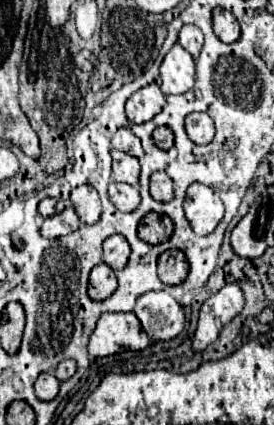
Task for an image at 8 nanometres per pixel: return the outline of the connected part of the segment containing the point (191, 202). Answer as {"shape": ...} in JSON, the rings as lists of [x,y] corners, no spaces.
{"shape":[[[193,183],[185,195],[185,215],[197,235],[209,235],[223,219],[223,201],[205,185]]]}

